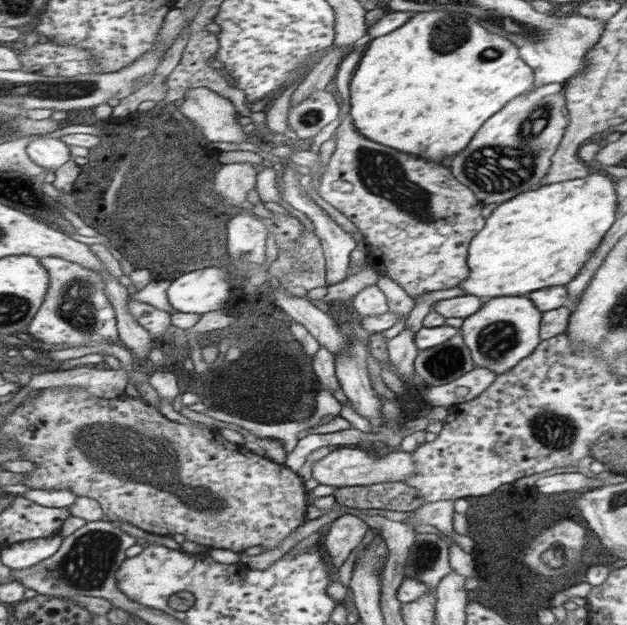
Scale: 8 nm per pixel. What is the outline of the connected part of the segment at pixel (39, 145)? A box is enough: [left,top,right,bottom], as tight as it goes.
[27,135,70,172]

